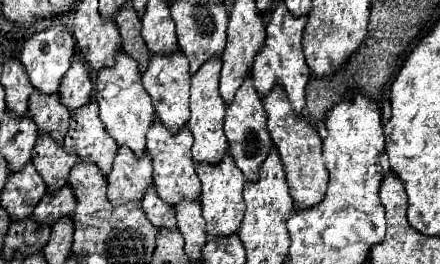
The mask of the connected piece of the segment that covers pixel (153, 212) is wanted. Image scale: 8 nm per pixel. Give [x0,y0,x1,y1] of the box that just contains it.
[142,185,176,229]

